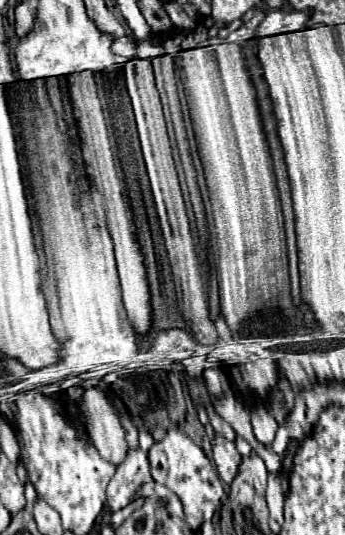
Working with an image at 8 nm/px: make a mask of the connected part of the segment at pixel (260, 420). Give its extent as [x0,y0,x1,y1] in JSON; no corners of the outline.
[251,407,277,447]

